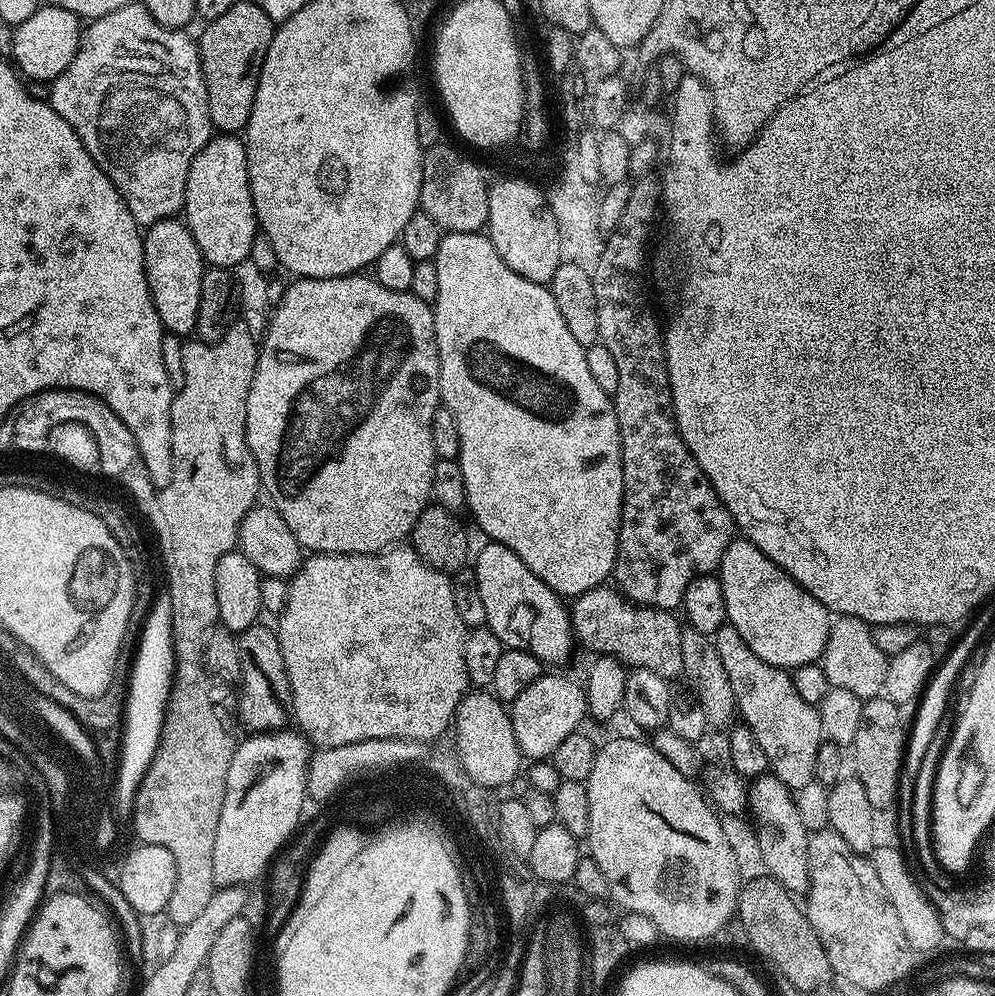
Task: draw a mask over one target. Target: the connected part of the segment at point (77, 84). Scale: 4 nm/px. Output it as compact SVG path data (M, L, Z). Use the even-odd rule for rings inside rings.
M130 2L91 21L83 29L74 62L50 84L52 108L70 122L78 138L82 138L82 146L86 146L94 162L124 194L130 214L134 214L141 226L181 215L190 166L214 135L200 50L197 41L188 34L154 22L144 3Z

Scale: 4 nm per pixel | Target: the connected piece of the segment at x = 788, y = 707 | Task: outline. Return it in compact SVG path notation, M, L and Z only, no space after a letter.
M726 622L722 625L714 639L730 687L734 690L739 719L754 734L754 738L758 738L758 746L762 746L762 751L766 753L771 775L777 776L786 787L793 790L806 786L806 782L815 779L815 758L820 745L825 741L817 705L804 701L798 690L794 690L792 677L785 669L770 666L770 662L762 662L762 658L758 658L758 654L746 646L742 634L738 634L732 624Z

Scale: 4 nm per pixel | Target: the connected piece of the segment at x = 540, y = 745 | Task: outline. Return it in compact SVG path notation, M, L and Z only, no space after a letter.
M542 674L510 701L510 715L521 753L529 761L547 760L570 733L583 725L580 723L588 716L588 697L585 689L581 685L579 688L570 677Z

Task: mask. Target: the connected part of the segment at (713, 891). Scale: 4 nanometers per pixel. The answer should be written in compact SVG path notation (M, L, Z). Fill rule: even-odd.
M612 740L609 744L601 743L594 758L594 770L590 770L590 778L586 783L590 798L590 830L586 837L589 849L587 848L587 851L592 860L598 862L602 874L606 874L611 899L617 905L620 903L625 913L637 912L646 915L651 922L654 922L661 937L669 936L672 940L708 940L715 932L719 933L728 920L737 915L736 903L740 897L742 881L734 858L733 841L728 841L728 832L724 829L723 822L719 820L721 817L707 795L697 785L696 789L689 777L683 776L674 765L666 762L666 758L662 758L662 754L658 754L658 750L654 750L651 743L644 741L643 744L640 740Z

